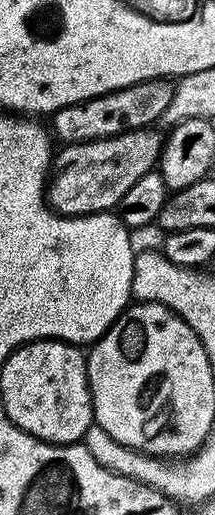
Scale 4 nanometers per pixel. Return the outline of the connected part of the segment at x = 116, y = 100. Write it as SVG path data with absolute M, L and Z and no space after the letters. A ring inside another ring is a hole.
M155 77L149 81L139 81L130 87L122 87L73 105L67 105L51 114L51 136L61 146L65 146L97 141L100 137L113 137L131 129L146 129L155 126L174 98L175 89L176 86L171 80Z

